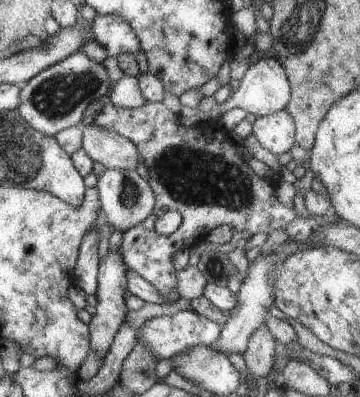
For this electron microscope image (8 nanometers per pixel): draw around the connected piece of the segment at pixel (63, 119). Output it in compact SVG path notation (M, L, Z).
M74 52L20 86L21 102L16 112L38 131L54 136L64 128L81 124L86 107L108 91L110 82L102 63L91 61L82 52Z

